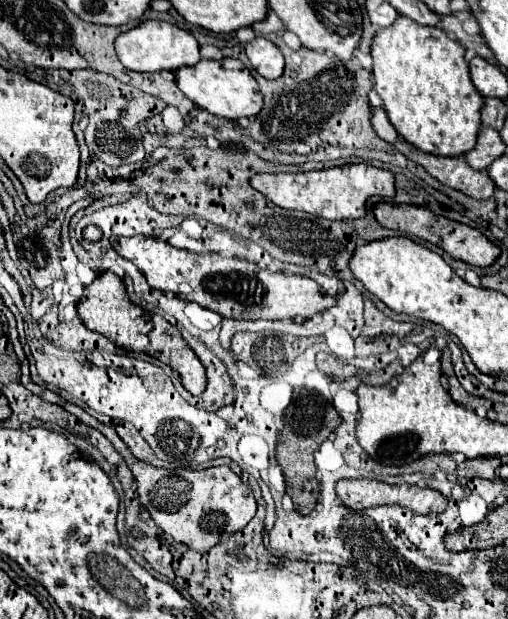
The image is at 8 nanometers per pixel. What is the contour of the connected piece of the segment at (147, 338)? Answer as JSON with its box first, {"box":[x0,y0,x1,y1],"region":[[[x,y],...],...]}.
{"box":[78,271,206,395],"region":[[[110,271],[100,273],[82,293],[78,305],[78,315],[82,319],[82,323],[108,337],[116,347],[122,347],[126,351],[138,351],[138,353],[146,353],[150,357],[160,359],[162,363],[170,365],[172,369],[176,369],[180,373],[182,385],[186,391],[190,391],[192,395],[200,395],[206,389],[206,373],[204,367],[200,363],[200,359],[196,357],[196,353],[186,345],[186,341],[182,339],[180,331],[176,327],[172,327],[164,317],[154,315],[154,313],[146,313],[142,307],[134,305],[128,295],[126,295],[126,287],[122,283],[120,277],[116,277]]]}

